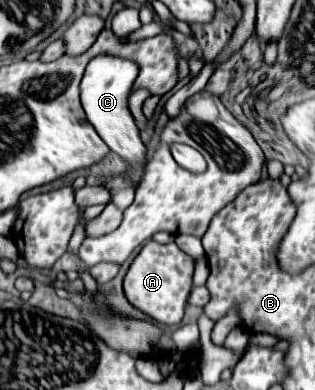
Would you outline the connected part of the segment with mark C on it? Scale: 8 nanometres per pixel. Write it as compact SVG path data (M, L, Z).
M99 55L88 63L86 73L82 77L82 85L80 85L82 107L86 111L88 121L96 127L98 135L104 139L104 143L114 153L118 153L120 157L130 161L132 167L128 169L128 173L136 181L142 177L142 167L138 167L138 165L146 157L146 147L140 139L140 129L128 109L128 99L134 89L134 81L136 81L138 73L140 73L140 67L132 59L124 59L116 55Z

